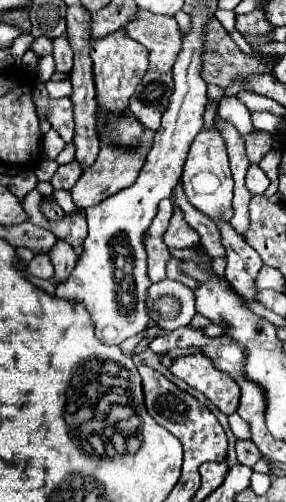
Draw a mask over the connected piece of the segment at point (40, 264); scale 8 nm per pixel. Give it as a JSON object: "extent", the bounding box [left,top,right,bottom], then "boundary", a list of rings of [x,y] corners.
{"extent":[29,253,55,279],"boundary":[[[45,253],[35,255],[29,263],[29,273],[33,273],[33,277],[39,277],[39,279],[53,279],[55,271],[53,271],[53,263],[51,263],[49,255],[45,255]]]}

